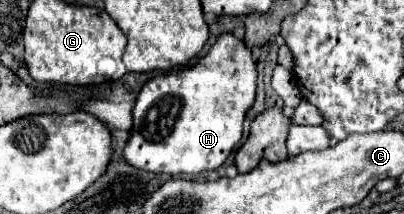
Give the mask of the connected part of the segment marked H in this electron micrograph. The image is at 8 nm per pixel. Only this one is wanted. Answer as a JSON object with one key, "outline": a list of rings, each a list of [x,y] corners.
{"outline":[[[224,32],[216,38],[210,52],[200,58],[194,68],[184,68],[180,72],[160,74],[144,84],[136,98],[134,106],[134,128],[132,136],[124,148],[124,158],[128,164],[148,172],[166,172],[166,174],[202,174],[216,170],[224,164],[232,148],[242,138],[242,126],[248,108],[256,98],[256,62],[252,50],[244,40],[236,38],[230,32]]]}

